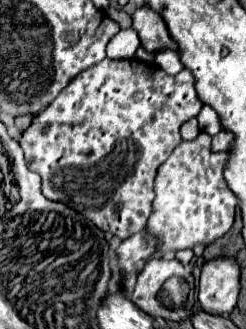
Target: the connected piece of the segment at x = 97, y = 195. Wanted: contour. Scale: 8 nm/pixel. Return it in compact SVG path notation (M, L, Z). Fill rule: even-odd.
M105 58L101 64L79 72L73 82L69 82L59 92L57 100L53 100L49 108L35 116L33 124L21 138L21 148L25 152L27 166L41 176L41 190L49 200L67 204L69 208L89 218L97 228L113 232L117 238L125 240L147 226L153 206L153 182L157 168L181 142L181 124L189 118L195 118L201 108L203 104L195 92L195 80L189 70L181 70L177 76L169 76L155 64L145 64L137 58ZM73 174L85 180L75 190L69 188L69 182L77 182L77 176Z

